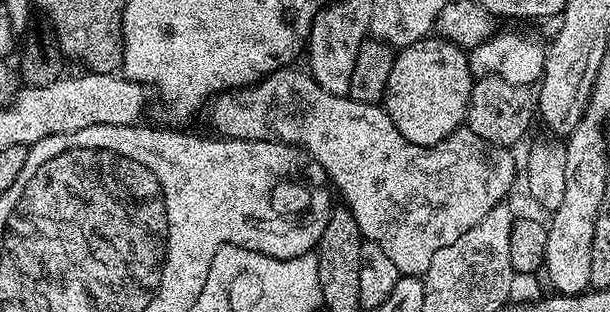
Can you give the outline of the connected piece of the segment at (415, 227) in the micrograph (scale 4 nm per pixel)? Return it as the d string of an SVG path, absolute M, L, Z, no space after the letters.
M286 66L276 72L272 72L270 76L266 76L263 80L258 80L256 84L247 84L244 88L238 88L233 91L219 92L212 97L209 108L209 120L213 123L213 128L218 137L228 138L230 140L258 140L259 142L271 142L272 144L291 144L309 153L313 159L319 162L319 166L325 171L326 177L331 181L332 187L341 191L344 207L351 210L351 214L355 218L355 222L359 226L362 237L365 240L374 240L379 246L383 246L383 251L387 253L387 258L391 258L391 262L395 262L395 266L403 274L410 276L421 276L431 266L431 258L435 258L435 254L439 250L443 250L443 246L451 246L451 242L455 242L455 238L463 238L463 234L467 234L467 230L471 230L471 226L480 224L482 220L490 215L489 212L509 191L513 188L513 179L518 179L519 164L513 161L513 156L508 147L500 144L489 144L483 138L479 138L479 134L475 134L467 126L462 126L457 131L451 133L445 140L434 144L432 148L424 148L418 144L407 142L407 138L403 138L403 134L399 134L399 130L391 122L391 118L387 115L384 107L376 104L364 104L361 101L355 101L349 96L332 96L327 90L315 83L312 75L308 71L296 72L296 67Z

